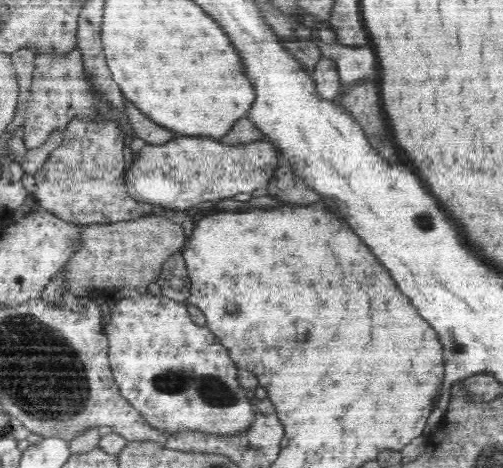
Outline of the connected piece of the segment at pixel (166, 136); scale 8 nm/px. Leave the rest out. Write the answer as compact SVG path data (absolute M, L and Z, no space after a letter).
M124 97L123 103L125 104L125 114L132 126L133 132L140 139L144 139L147 144L162 145L162 143L166 143L166 141L179 136L176 132L150 120L128 98Z

